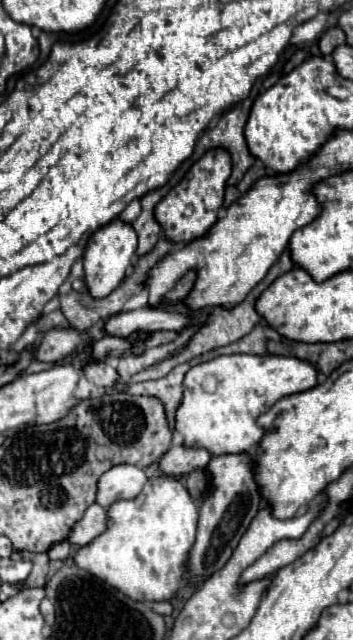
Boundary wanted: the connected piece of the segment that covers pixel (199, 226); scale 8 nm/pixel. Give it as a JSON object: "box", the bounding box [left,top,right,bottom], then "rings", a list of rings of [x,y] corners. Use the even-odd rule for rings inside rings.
{"box":[155,149,231,243],"rings":[[[225,149],[207,151],[155,207],[155,217],[163,227],[163,235],[175,243],[185,243],[195,237],[201,237],[217,221],[217,211],[223,205],[223,193],[229,175],[231,175],[229,153]]]}

